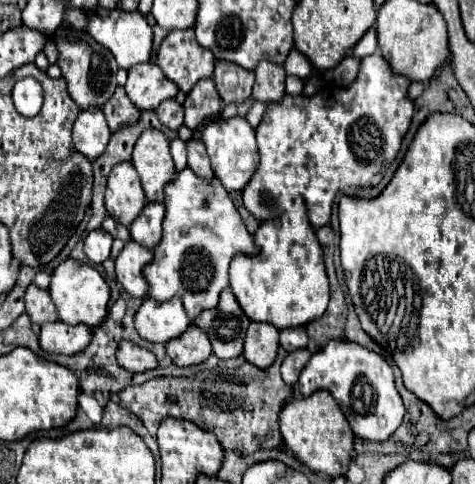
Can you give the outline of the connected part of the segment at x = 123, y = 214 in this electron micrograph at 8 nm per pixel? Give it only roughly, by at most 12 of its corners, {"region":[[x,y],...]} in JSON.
{"region":[[130,162],[110,170],[104,202],[128,226],[146,196]]}

